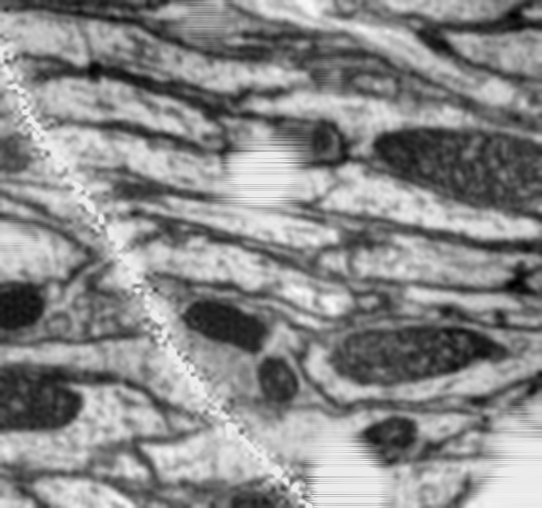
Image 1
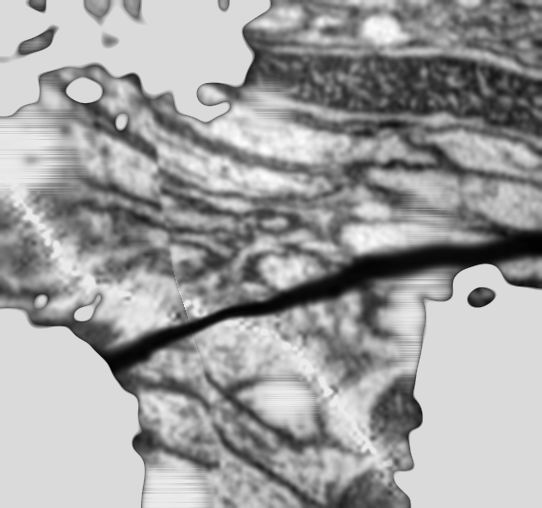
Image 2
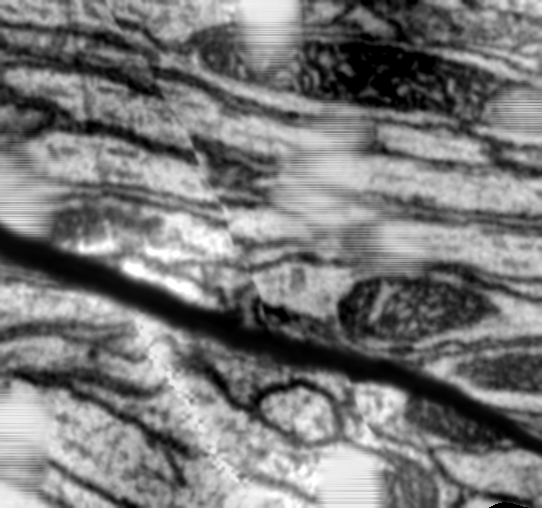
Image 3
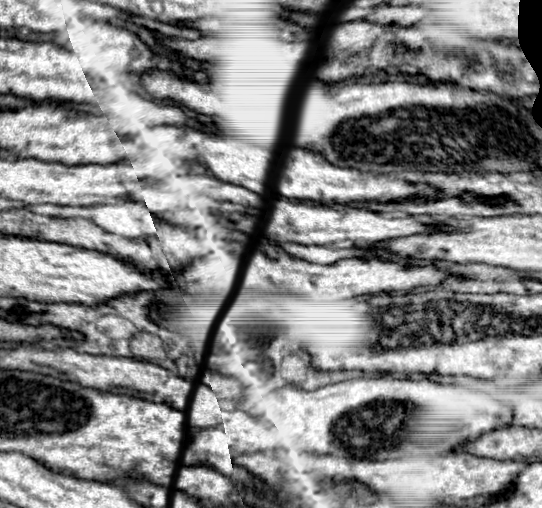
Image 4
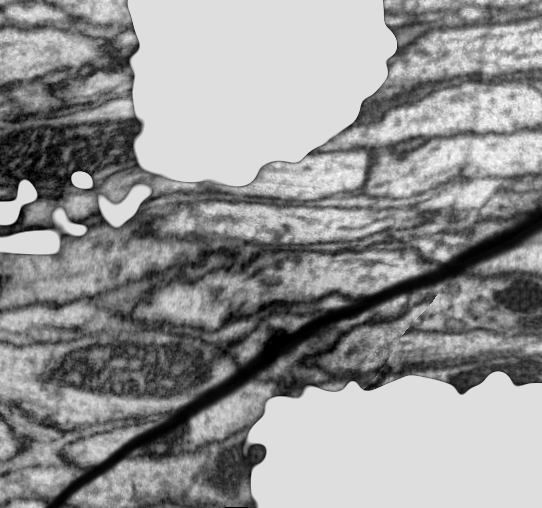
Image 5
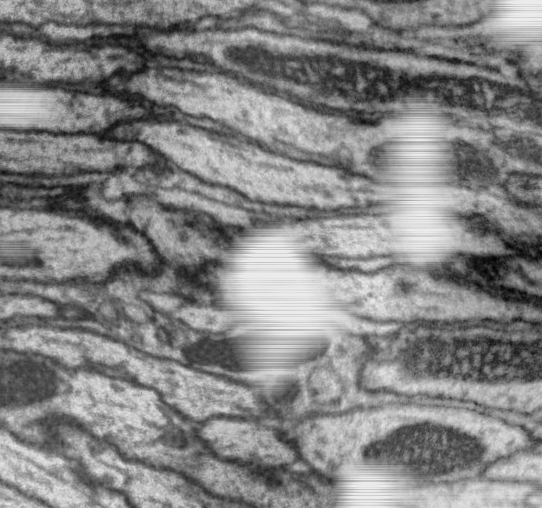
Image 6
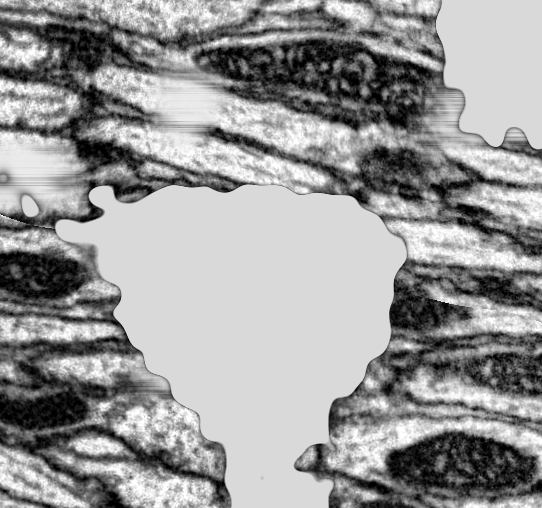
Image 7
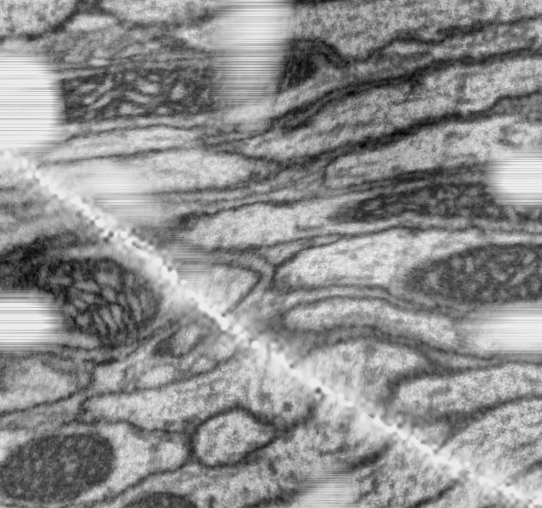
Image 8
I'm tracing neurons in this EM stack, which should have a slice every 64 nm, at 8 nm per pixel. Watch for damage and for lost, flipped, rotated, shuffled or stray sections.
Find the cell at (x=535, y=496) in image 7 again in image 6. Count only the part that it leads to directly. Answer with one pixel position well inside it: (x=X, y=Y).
(x=481, y=504)

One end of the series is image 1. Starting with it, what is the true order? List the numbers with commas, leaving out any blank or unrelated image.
1, 5, 4, 6, 7, 2, 3, 8

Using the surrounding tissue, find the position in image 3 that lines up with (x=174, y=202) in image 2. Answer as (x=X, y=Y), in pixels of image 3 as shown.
(x=162, y=222)

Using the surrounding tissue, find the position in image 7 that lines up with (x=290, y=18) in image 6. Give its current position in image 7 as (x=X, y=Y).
(x=267, y=16)

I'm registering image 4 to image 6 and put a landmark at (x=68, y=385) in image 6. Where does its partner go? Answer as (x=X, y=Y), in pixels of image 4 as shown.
(x=103, y=414)

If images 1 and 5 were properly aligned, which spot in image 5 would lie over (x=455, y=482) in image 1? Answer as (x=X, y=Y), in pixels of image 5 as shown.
(x=98, y=488)

